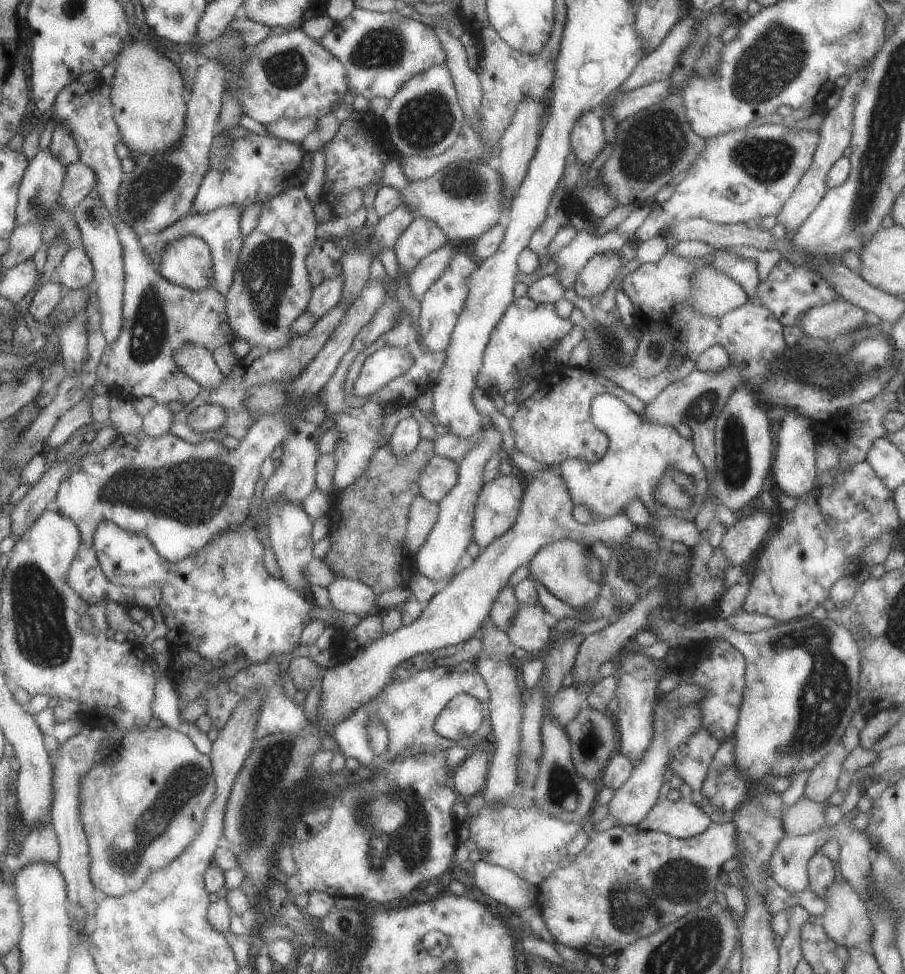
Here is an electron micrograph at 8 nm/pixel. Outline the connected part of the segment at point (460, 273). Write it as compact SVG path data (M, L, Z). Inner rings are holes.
M458 247L441 276L426 290L419 308L419 330L421 330L421 344L427 351L434 353L444 351L449 346L451 331L466 302L468 276L476 267L476 263L477 261L468 253L466 248Z

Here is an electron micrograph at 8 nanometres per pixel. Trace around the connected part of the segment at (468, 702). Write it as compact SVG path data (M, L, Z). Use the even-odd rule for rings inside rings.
M471 695L452 696L434 720L433 730L446 739L456 741L477 731L482 723L481 703Z

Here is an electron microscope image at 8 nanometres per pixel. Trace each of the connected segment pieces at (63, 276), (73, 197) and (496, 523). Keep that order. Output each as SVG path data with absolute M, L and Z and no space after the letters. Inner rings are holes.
M81 246L67 249L67 252L61 257L59 264L51 272L50 281L58 283L64 291L79 290L92 281L92 266Z
M79 160L68 164L64 169L58 201L63 210L71 213L72 208L94 189L96 178L93 170Z
M497 475L482 484L472 514L472 542L479 550L513 524L521 491L521 484L513 475Z

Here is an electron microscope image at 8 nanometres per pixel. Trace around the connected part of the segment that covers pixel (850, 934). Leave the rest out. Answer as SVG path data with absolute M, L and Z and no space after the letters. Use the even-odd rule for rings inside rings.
M831 883L823 897L828 908L817 921L835 944L870 950L873 925L864 902L850 884Z

